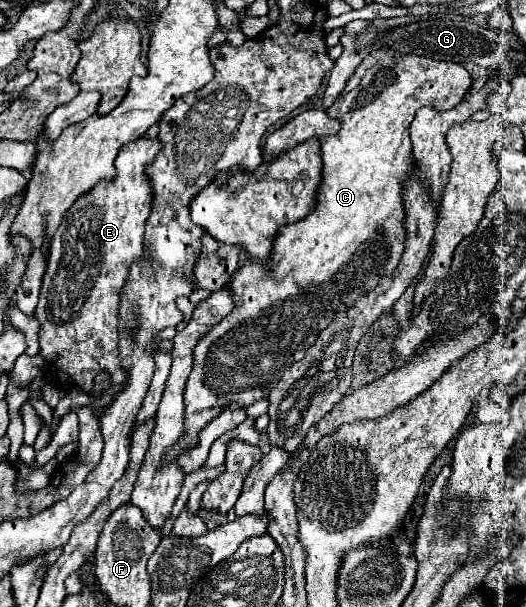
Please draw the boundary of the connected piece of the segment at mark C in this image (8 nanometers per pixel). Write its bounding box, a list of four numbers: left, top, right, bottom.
[164,50,472,462]

